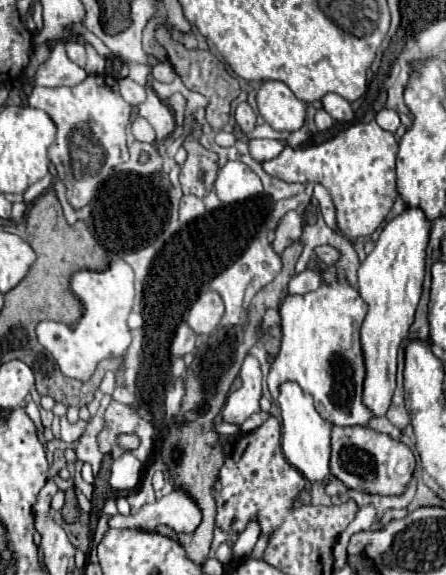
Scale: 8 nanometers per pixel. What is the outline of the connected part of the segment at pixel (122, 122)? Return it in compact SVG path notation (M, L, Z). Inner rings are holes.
M88 76L74 88L36 86L28 98L28 106L44 110L56 122L58 134L48 148L48 156L58 170L58 178L68 184L70 204L82 208L94 198L96 188L110 176L112 168L122 162L122 148L126 144L124 130L130 124L132 106L120 96L116 78L112 78L110 86L104 76Z

